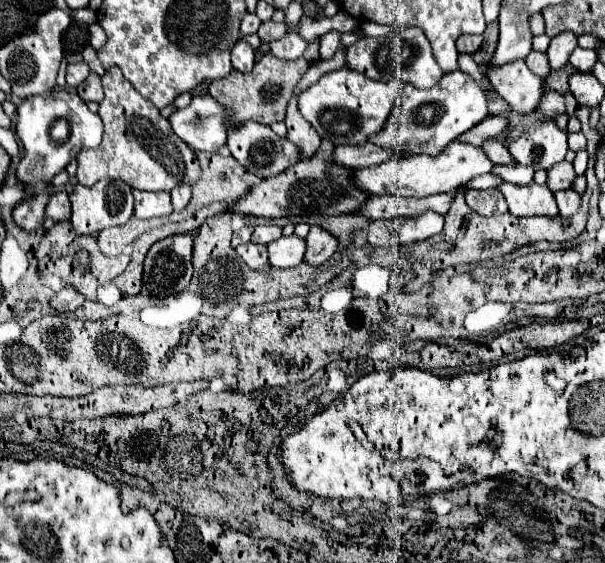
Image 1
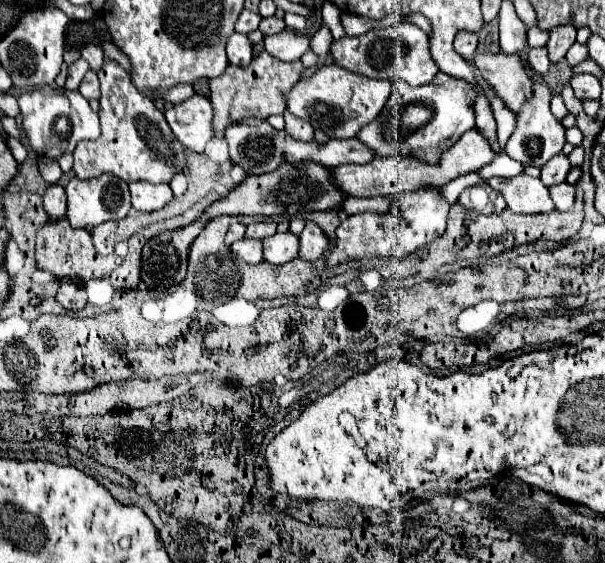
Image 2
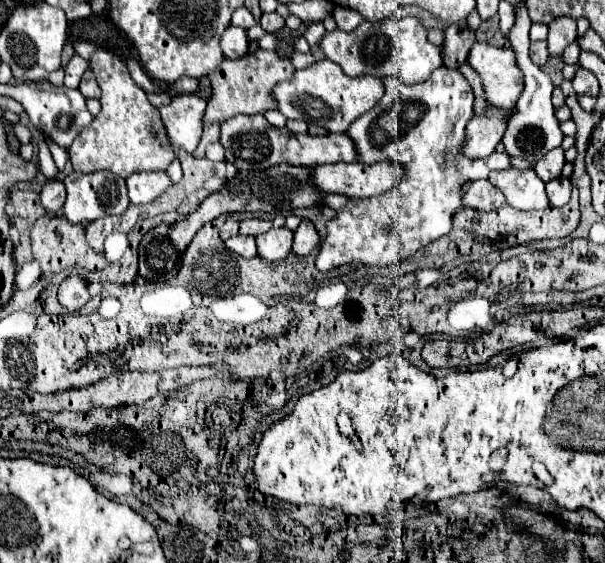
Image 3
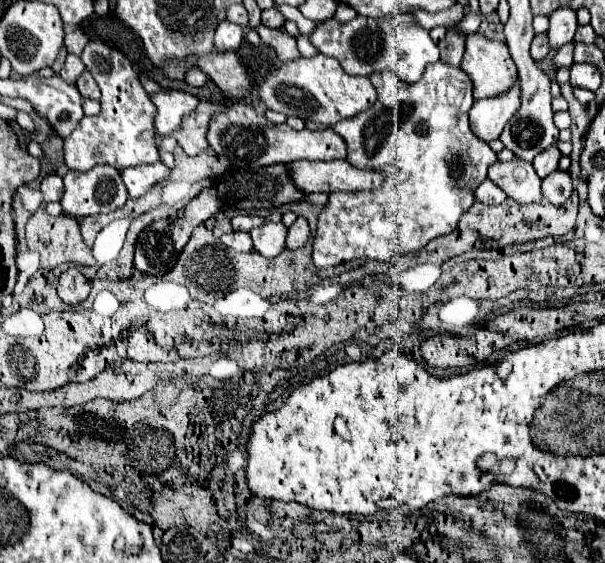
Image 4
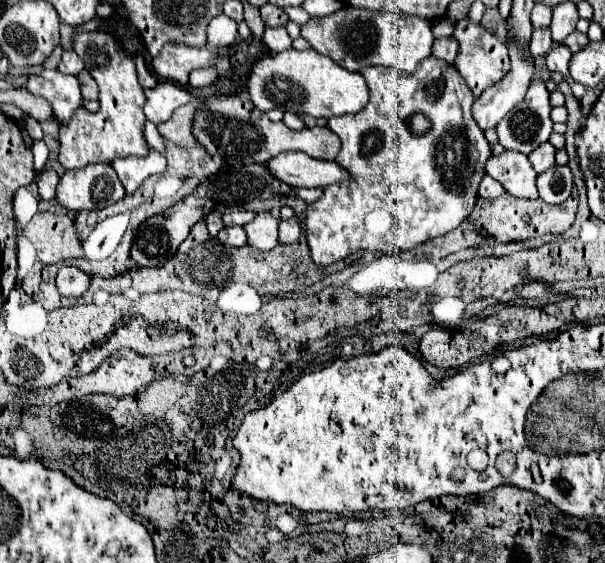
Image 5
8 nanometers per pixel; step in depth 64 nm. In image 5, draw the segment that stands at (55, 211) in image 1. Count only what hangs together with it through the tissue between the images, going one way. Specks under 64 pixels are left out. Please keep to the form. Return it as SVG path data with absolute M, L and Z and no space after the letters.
M44 170L42 176L38 178L38 194L42 200L54 200L56 198L56 186L60 178L54 170Z

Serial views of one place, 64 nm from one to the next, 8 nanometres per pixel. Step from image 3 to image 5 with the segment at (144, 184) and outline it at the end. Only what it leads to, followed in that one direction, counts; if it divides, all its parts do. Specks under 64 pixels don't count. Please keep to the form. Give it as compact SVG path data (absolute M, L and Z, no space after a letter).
M150 150L146 158L126 158L126 160L114 160L112 168L116 170L118 178L122 180L124 188L128 194L136 192L140 184L154 176L154 174L164 174L166 172L166 158L160 156L158 152Z

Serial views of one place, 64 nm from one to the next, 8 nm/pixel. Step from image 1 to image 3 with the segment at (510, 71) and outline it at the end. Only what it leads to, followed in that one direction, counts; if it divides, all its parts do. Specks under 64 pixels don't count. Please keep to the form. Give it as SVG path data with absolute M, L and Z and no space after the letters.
M476 42L470 50L468 64L482 78L488 102L508 110L516 108L516 100L524 90L524 76L512 48L494 48Z

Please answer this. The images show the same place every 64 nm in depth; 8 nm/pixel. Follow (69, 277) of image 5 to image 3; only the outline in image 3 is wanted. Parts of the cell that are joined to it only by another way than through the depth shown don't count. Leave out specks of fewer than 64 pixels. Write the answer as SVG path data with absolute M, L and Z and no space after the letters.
M78 276L66 278L58 288L58 300L70 312L80 310L90 300L88 290L86 290L86 282L82 278L78 278Z

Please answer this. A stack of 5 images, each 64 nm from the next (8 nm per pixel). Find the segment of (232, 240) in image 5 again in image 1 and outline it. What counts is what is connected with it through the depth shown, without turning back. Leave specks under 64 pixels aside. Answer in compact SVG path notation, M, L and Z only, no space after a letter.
M244 244L238 246L236 252L242 256L242 260L252 268L252 270L264 270L268 266L268 250L262 244Z

